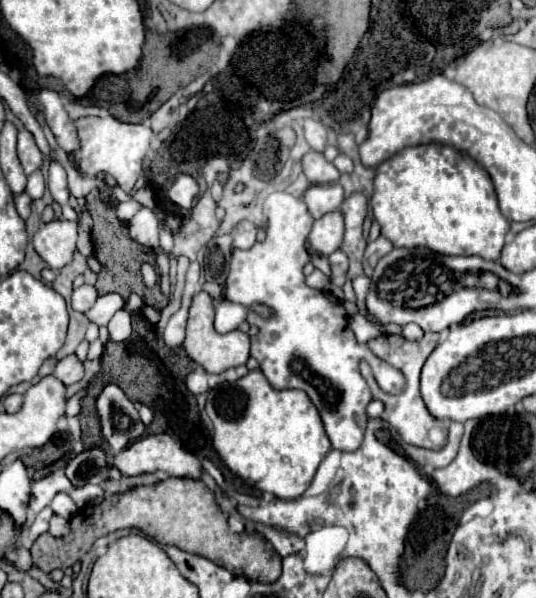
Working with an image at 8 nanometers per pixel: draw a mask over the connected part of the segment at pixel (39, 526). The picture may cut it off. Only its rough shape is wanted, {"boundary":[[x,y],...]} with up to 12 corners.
{"boundary":[[44,507],[30,519],[30,527],[20,537],[22,547],[30,549],[40,533],[48,531],[54,511]]}

